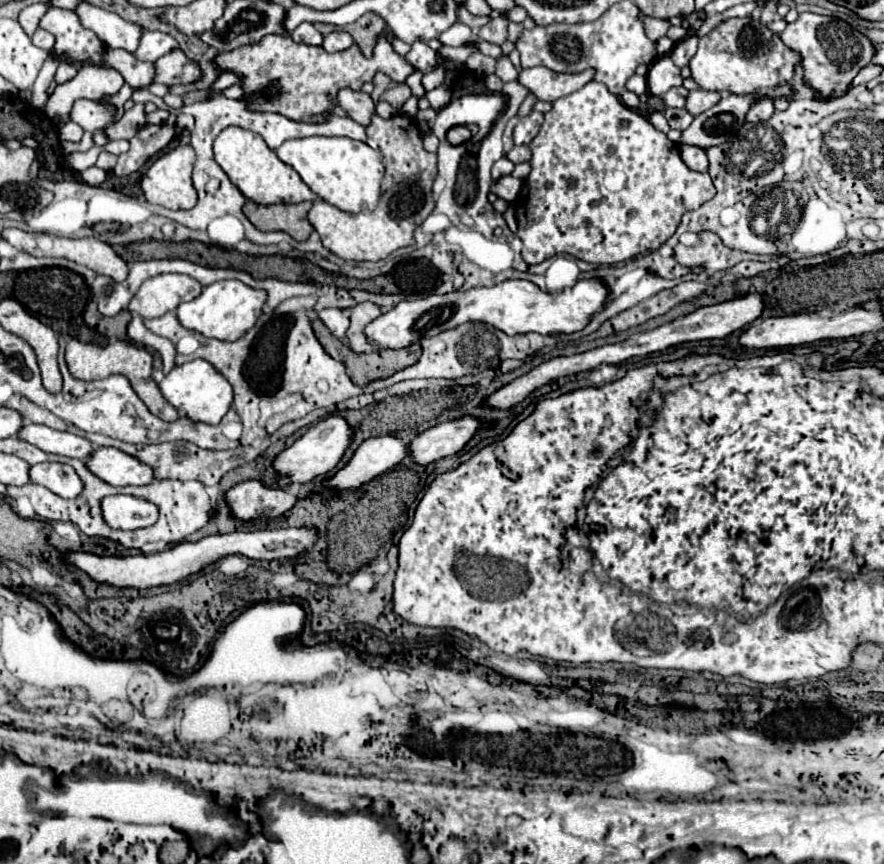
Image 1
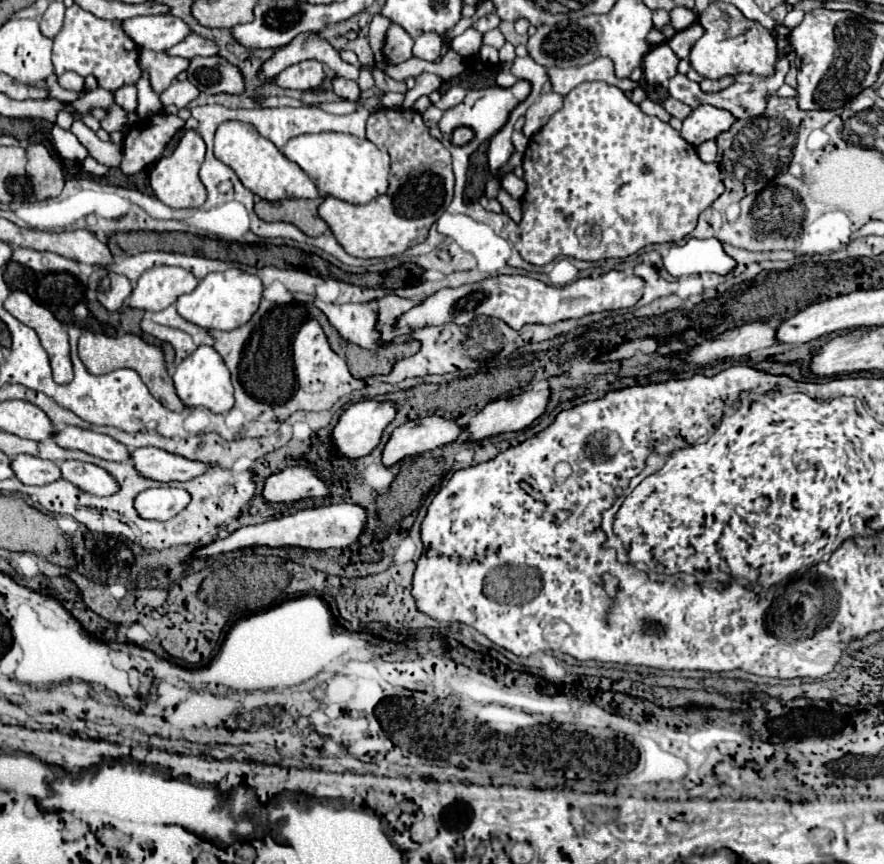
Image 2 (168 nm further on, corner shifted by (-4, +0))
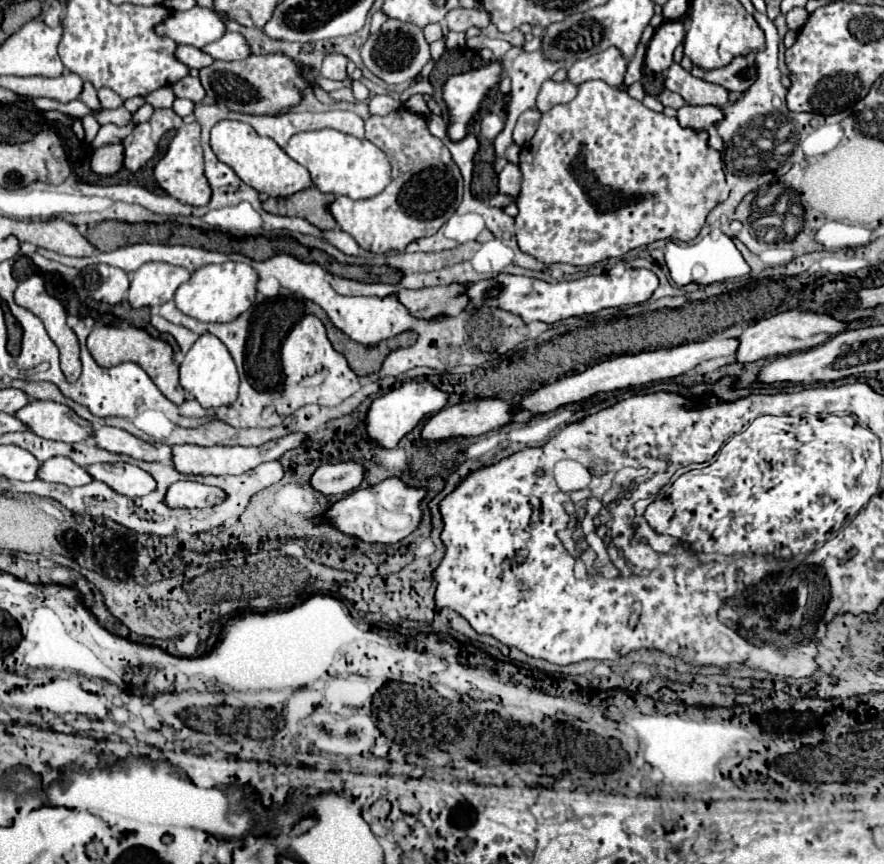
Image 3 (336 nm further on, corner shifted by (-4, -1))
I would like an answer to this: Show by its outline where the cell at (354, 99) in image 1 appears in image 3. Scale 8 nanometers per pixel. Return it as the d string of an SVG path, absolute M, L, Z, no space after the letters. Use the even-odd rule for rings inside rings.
M327 54L321 66L321 76L323 78L331 78L331 80L343 80L347 76L345 66L347 66L349 58L343 54Z

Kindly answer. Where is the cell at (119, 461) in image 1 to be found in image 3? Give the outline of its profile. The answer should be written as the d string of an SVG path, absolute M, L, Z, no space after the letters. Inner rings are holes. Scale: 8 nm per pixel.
M291 432L279 440L265 442L261 446L197 446L197 444L183 444L173 446L173 464L181 474L243 474L247 470L257 468L259 464L271 462L281 458L285 452L299 448L307 442L307 434Z

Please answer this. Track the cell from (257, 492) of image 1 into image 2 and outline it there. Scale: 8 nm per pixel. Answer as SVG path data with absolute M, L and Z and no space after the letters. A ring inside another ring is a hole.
M287 467L271 473L263 481L263 499L267 503L295 503L301 499L325 497L327 493L327 487L307 467Z

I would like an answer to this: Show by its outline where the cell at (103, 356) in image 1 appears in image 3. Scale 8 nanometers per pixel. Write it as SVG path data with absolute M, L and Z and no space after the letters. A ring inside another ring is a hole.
M101 326L95 328L89 338L87 338L87 346L89 352L93 354L93 358L97 360L99 366L117 366L121 362L135 362L139 364L149 378L157 384L157 388L171 400L177 404L183 404L185 400L185 390L179 384L179 366L173 360L173 348L159 340L149 336L145 330L135 328L135 326L127 326L127 328L119 328L119 326Z

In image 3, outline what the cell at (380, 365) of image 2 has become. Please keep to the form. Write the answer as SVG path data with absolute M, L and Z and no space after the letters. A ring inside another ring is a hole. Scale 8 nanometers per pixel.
M305 302L305 314L315 314L325 324L327 336L329 336L333 348L339 350L347 358L351 370L357 376L367 376L367 374L377 372L389 352L393 352L397 348L413 346L415 340L417 340L417 332L407 330L407 332L401 332L401 334L397 334L393 338L387 338L385 342L379 342L375 346L361 346L359 342L353 342L337 326L333 326L333 322L329 322L327 314L315 302Z

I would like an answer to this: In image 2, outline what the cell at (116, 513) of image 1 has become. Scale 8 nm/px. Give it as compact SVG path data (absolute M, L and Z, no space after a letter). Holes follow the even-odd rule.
M159 487L141 491L135 497L133 507L141 519L149 521L169 521L189 503L189 493L175 487Z

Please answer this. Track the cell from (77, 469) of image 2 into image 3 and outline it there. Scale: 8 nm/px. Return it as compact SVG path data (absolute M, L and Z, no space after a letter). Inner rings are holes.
M93 464L87 470L95 480L105 482L125 496L145 496L157 488L153 476L135 464Z

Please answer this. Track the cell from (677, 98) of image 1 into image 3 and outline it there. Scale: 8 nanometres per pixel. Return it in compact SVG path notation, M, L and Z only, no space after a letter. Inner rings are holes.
M673 64L669 68L667 78L665 78L665 88L683 96L687 104L725 106L731 102L729 92L723 86L717 86L717 84L691 76L691 72L687 72L681 64Z

